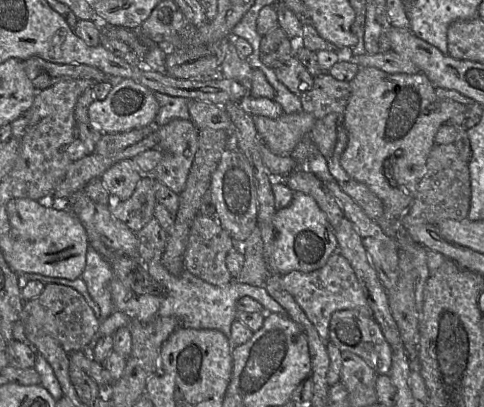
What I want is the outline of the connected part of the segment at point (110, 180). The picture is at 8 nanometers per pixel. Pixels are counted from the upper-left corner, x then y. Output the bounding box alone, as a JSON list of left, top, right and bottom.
[101,159,142,201]

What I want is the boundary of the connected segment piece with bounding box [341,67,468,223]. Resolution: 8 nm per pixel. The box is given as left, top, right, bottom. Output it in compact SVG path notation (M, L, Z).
M364 67L348 83L351 86L351 96L344 111L348 143L341 157L341 166L351 178L366 184L382 201L386 217L401 223L401 218L415 199L428 155L436 144L434 138L438 128L464 113L468 106L438 97L435 86L422 72L390 74L377 68Z

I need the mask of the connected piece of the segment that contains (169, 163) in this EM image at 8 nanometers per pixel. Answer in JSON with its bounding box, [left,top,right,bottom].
[153,119,199,193]

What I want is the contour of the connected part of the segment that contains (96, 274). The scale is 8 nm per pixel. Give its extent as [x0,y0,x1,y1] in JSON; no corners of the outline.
[81,245,115,322]

